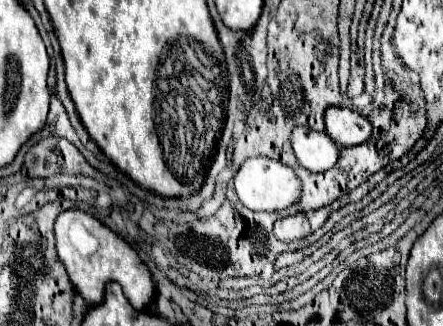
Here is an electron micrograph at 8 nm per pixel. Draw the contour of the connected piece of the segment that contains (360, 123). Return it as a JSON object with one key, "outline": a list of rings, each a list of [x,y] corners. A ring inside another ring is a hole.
{"outline":[[[333,106],[325,110],[325,132],[331,140],[339,142],[339,146],[353,148],[367,142],[371,134],[371,124],[367,118],[349,108]]]}

